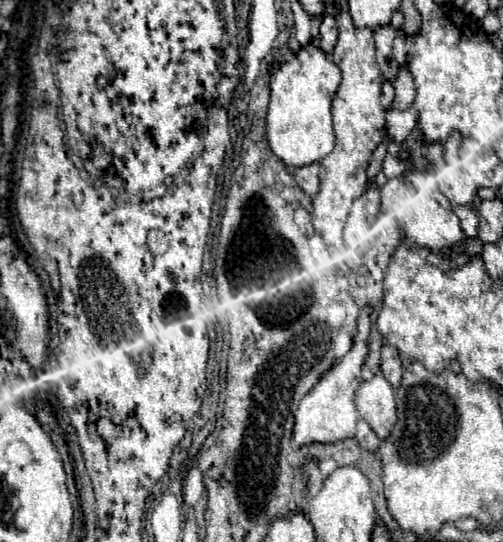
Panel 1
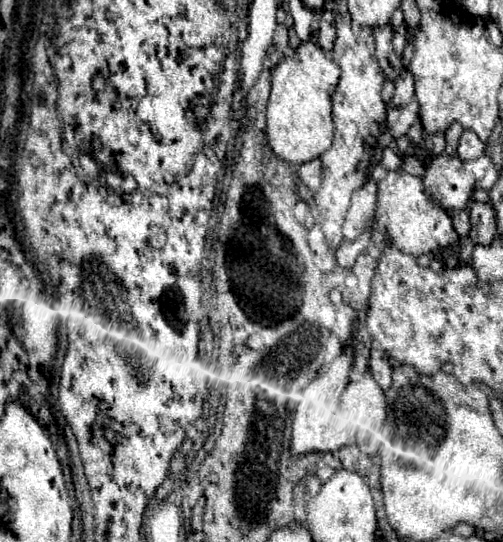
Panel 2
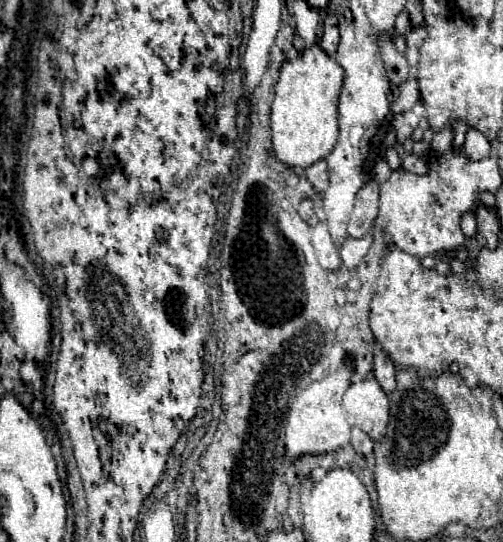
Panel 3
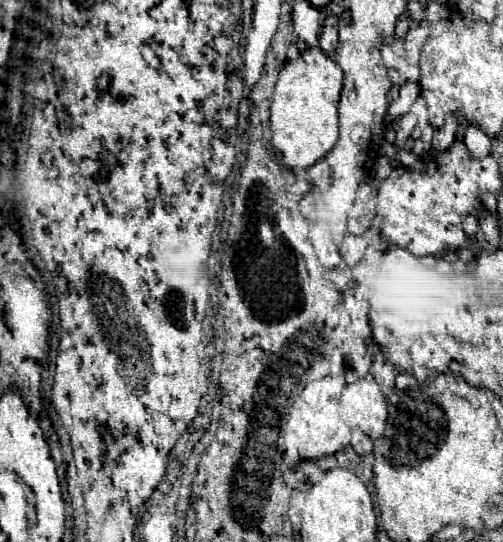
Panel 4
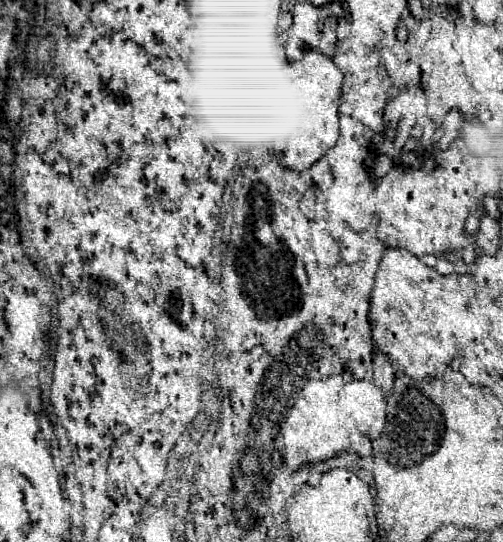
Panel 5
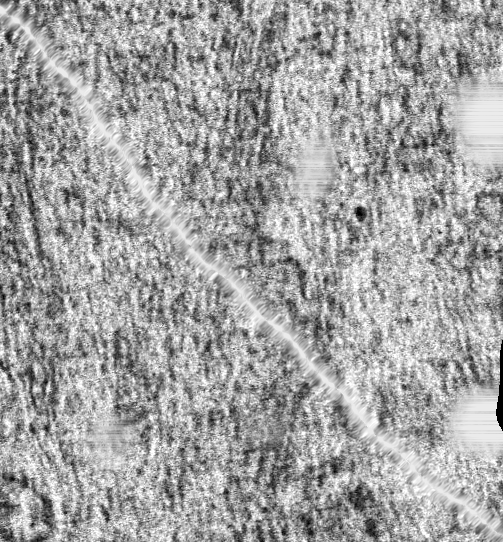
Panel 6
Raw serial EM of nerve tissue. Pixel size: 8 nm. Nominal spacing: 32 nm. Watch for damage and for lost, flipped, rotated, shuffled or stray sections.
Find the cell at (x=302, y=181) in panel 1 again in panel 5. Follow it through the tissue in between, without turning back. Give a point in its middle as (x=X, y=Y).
(x=322, y=179)

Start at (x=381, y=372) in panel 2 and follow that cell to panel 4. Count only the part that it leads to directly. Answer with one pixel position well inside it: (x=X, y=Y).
(x=385, y=373)

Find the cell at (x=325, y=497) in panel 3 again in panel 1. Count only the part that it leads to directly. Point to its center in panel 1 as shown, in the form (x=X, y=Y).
(x=344, y=513)

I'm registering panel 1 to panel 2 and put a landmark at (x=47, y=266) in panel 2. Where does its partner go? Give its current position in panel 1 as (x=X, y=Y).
(x=47, y=271)

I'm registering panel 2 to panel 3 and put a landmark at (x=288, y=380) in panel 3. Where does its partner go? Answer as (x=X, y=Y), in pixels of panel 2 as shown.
(x=283, y=380)

